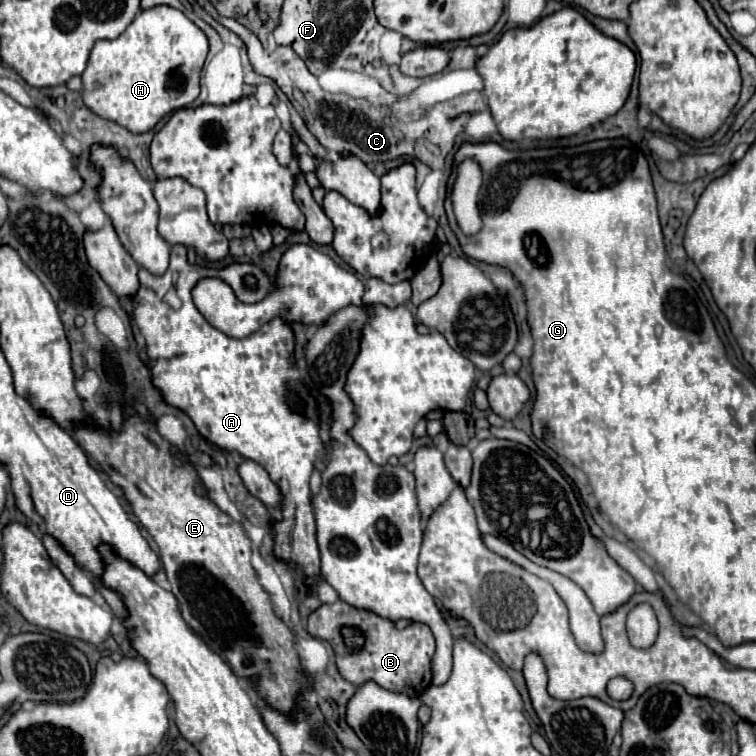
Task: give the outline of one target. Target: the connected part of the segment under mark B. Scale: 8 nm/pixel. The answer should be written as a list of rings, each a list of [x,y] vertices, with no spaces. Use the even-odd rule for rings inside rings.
[[[338,600],[334,604],[322,604],[318,610],[314,610],[308,616],[308,634],[320,640],[326,640],[336,656],[336,666],[338,672],[344,680],[360,686],[366,680],[374,680],[386,690],[392,692],[402,692],[406,696],[420,696],[432,680],[432,656],[434,656],[434,636],[430,628],[422,622],[414,622],[404,630],[398,630],[392,620],[380,618],[378,614],[364,610],[364,608],[354,608],[346,604],[344,600]],[[342,626],[356,626],[366,634],[366,644],[364,648],[352,652],[340,634]]]

